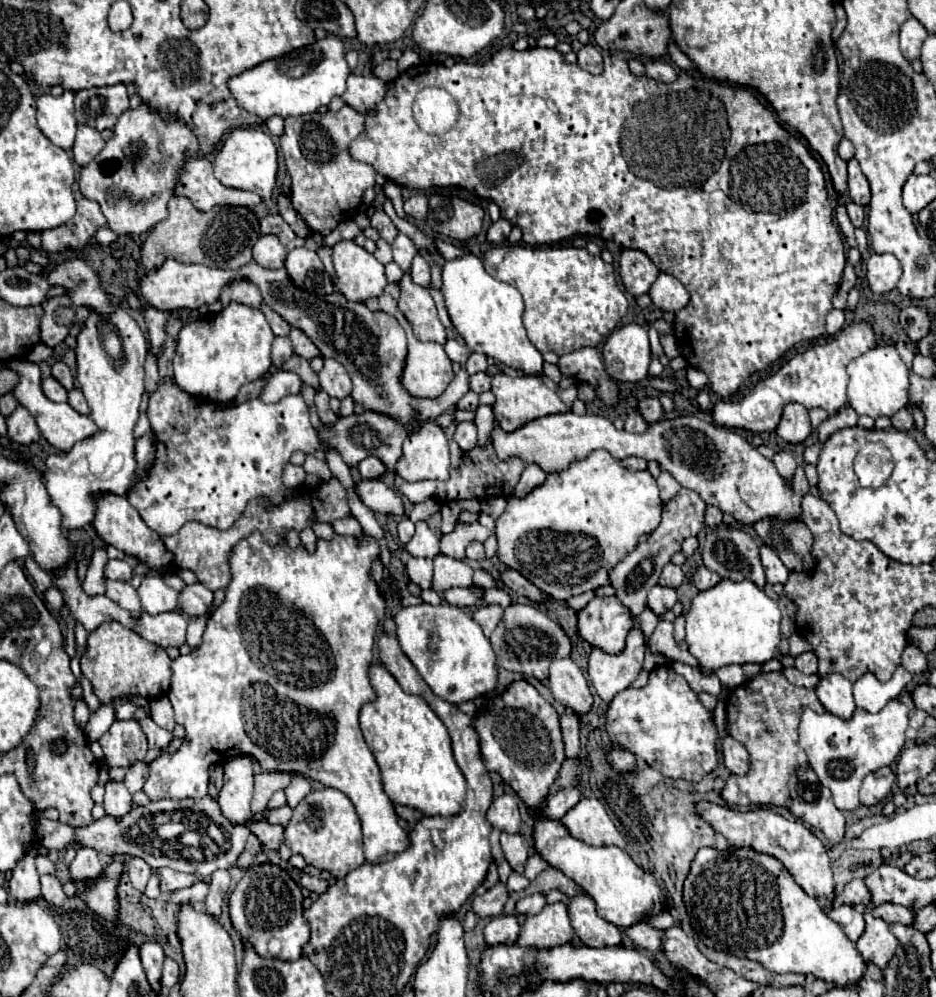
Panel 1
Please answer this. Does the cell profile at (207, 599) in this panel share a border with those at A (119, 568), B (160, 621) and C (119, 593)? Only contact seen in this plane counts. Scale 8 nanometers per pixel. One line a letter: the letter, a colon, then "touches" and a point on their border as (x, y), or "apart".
A: apart
B: touches (183, 613)
C: apart

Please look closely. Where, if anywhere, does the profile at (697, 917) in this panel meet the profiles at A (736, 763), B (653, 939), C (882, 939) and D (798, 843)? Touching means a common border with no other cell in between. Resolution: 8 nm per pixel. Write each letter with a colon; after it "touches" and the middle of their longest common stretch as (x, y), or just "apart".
A: apart
B: apart
C: touches (860, 953)
D: touches (787, 872)

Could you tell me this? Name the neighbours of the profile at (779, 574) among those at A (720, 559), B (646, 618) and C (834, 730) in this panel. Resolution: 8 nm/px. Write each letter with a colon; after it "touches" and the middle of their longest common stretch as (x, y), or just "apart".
A: touches (762, 564)
B: apart
C: apart

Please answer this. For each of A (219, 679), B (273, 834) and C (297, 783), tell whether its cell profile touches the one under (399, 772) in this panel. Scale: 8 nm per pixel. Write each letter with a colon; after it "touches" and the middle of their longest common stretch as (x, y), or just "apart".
A: touches (365, 739)
B: apart
C: apart

